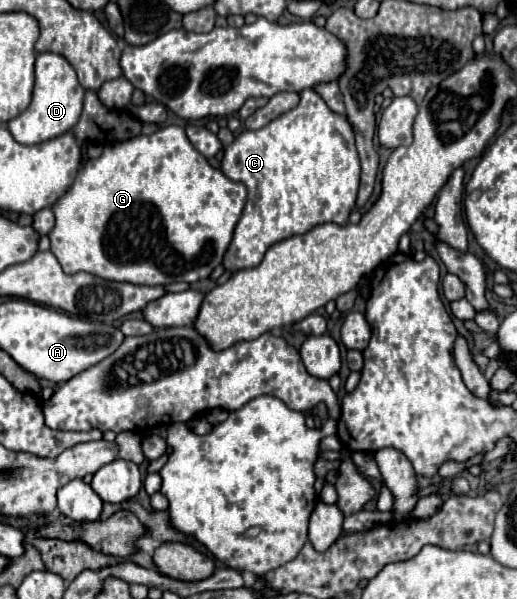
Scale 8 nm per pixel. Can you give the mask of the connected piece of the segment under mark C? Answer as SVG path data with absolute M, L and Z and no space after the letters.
M313 88L301 92L301 102L297 108L275 118L261 130L247 130L239 134L233 144L225 148L221 170L229 180L237 180L247 186L247 202L223 258L225 270L231 272L257 266L269 246L295 234L305 234L315 226L329 222L341 226L347 224L359 188L359 158L353 128L345 116L331 112L325 100Z

